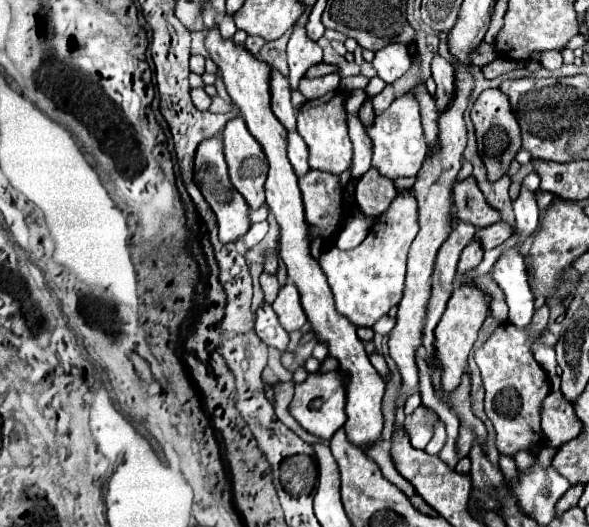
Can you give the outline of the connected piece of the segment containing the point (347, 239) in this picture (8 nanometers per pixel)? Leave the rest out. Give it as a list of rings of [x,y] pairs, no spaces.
[[[352,219],[338,235],[336,247],[338,249],[354,249],[360,245],[369,233],[369,226],[364,219]]]

